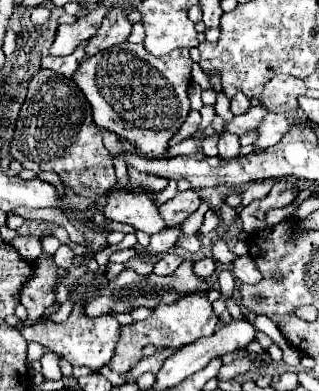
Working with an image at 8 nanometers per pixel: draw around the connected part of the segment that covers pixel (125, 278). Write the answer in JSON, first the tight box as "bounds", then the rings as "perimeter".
{"bounds":[83,260,211,318],"perimeter":[[[185,260],[173,274],[169,276],[157,276],[157,274],[149,274],[149,276],[141,276],[133,270],[123,270],[115,280],[107,282],[103,288],[95,290],[89,294],[89,298],[85,298],[83,310],[89,318],[97,318],[109,312],[131,312],[137,306],[147,306],[147,308],[157,308],[159,304],[171,304],[177,302],[183,296],[189,294],[209,294],[211,286],[205,278],[199,278],[193,272],[193,260]]]}

